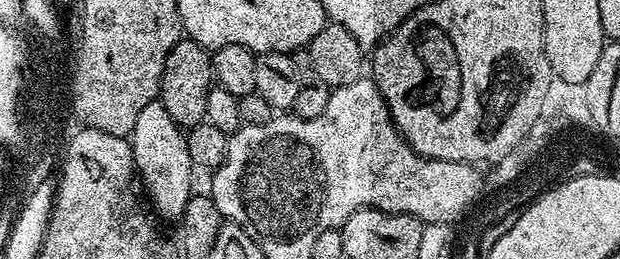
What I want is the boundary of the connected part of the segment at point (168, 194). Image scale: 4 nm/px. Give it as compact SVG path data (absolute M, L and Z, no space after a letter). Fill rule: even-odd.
M156 101L141 109L141 114L137 116L137 125L133 125L131 130L129 142L135 158L135 170L145 195L147 190L146 198L149 203L151 198L150 206L154 214L160 220L161 218L178 220L193 194L191 188L193 164L189 157L184 128L175 123L173 117L169 117L169 109L165 109L161 101Z

